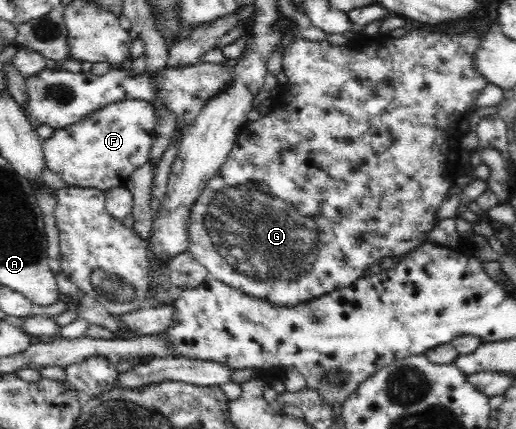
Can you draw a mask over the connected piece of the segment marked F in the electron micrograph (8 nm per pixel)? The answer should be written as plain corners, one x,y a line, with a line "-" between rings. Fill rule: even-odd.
134,98
128,101
112,102
106,104
94,112
86,114
78,122
64,126
58,130
53,129
51,135
41,141
42,158
45,166
50,171
60,174
66,184
73,187
97,188
98,190
110,190
114,186
123,186
137,167
149,162
150,149
157,137
157,110
151,102
136,101

